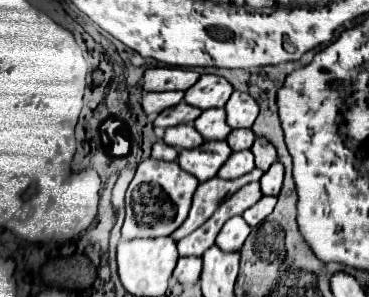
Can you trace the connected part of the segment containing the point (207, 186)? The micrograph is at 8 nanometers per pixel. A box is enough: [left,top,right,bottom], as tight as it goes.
[171,168,263,240]

